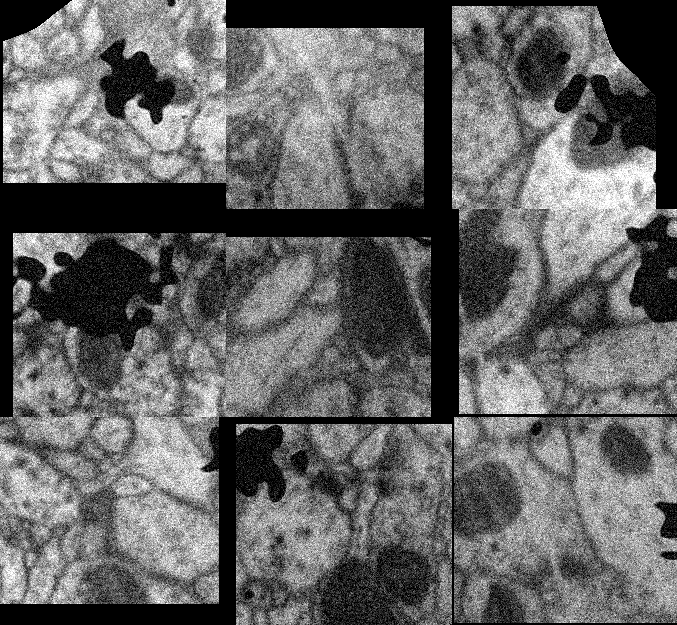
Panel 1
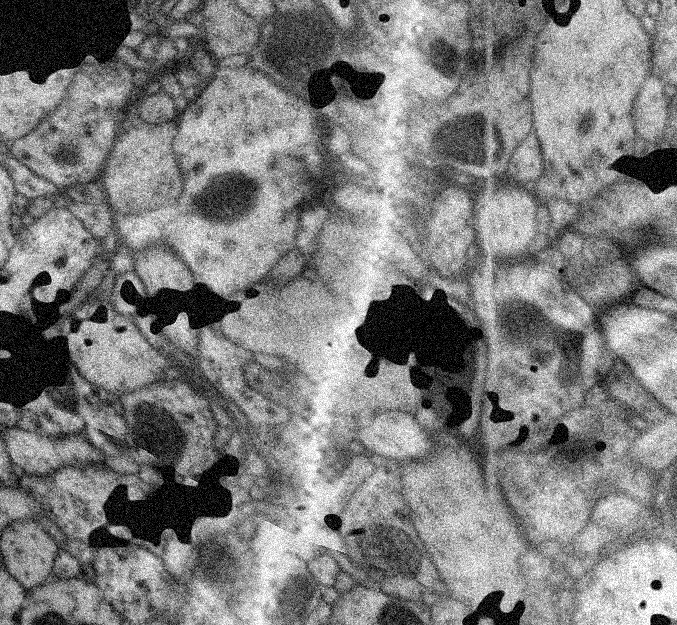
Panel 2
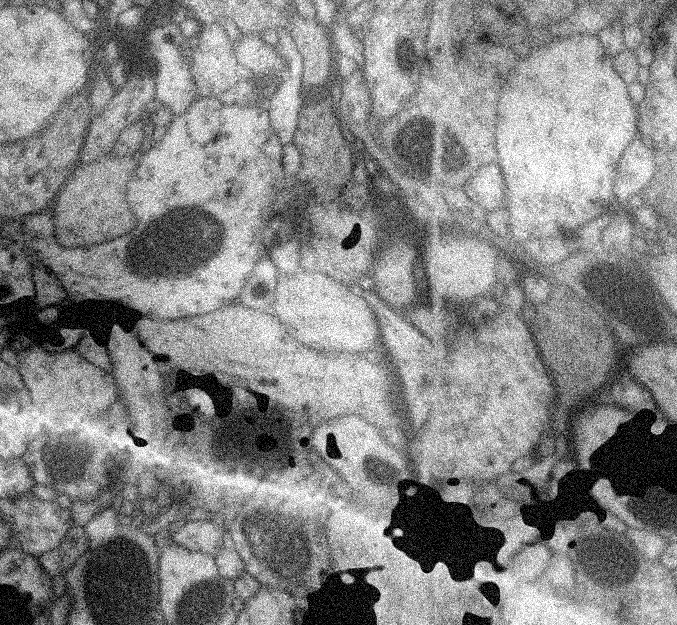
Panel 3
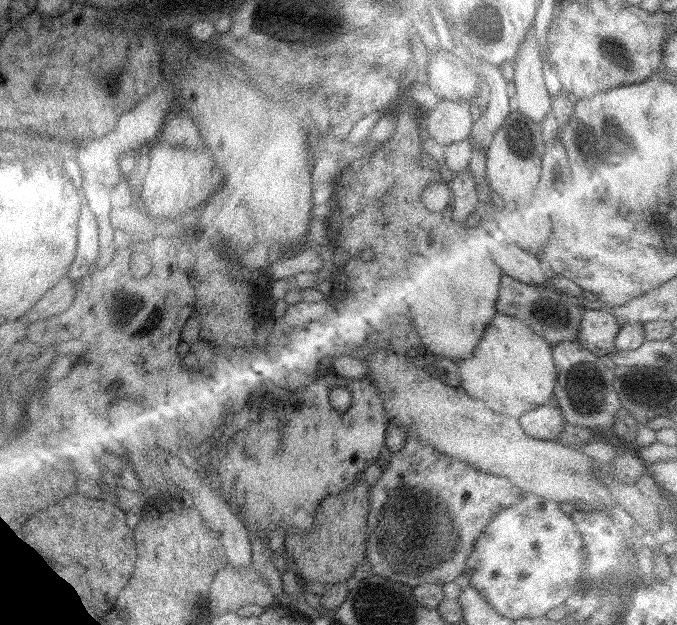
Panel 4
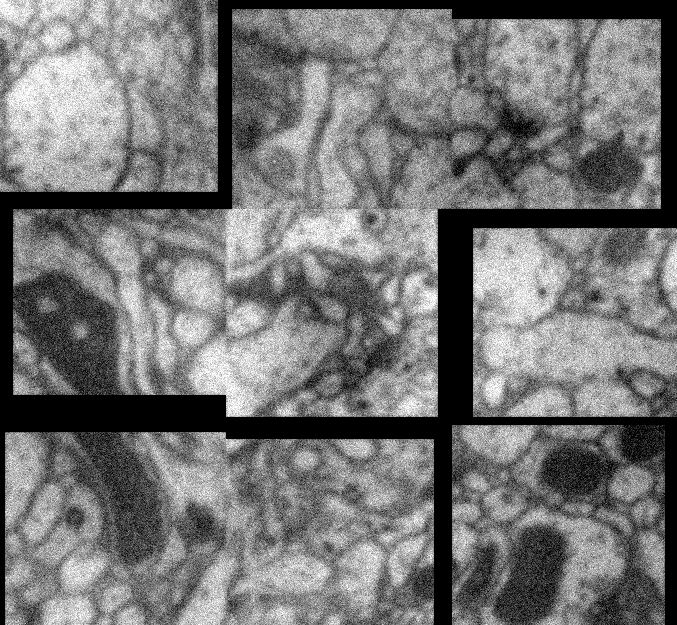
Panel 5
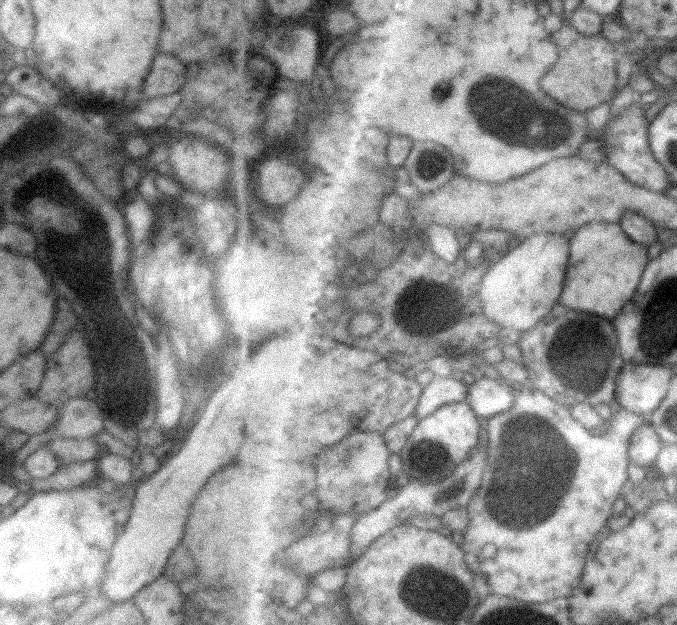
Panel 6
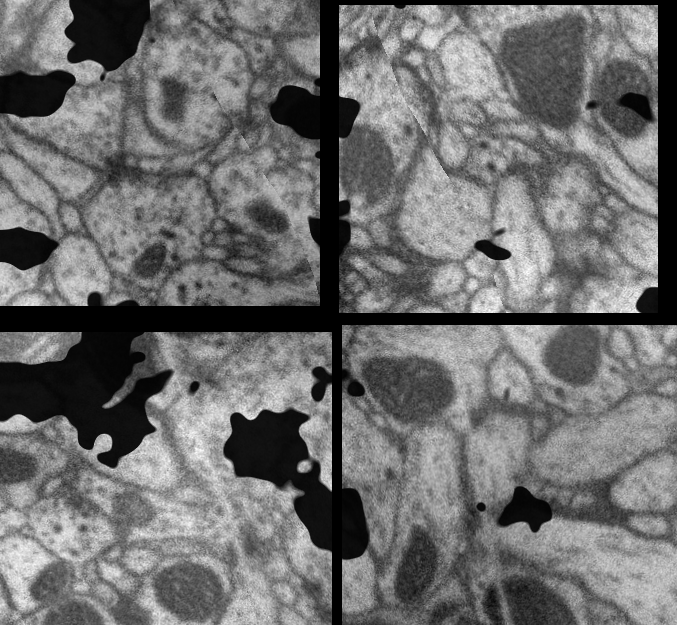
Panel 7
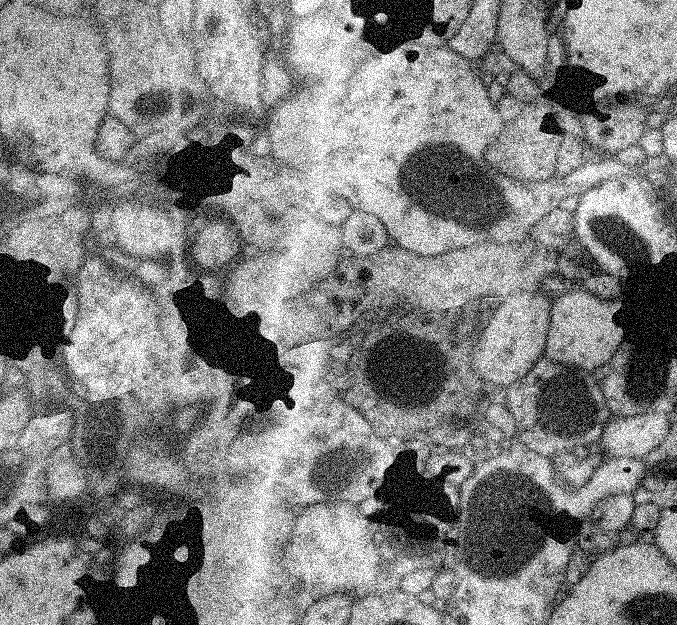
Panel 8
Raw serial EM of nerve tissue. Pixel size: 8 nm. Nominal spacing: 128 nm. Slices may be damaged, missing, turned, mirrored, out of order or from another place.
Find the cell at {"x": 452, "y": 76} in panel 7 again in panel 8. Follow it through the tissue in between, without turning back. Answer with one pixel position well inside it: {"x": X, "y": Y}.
{"x": 449, "y": 7}

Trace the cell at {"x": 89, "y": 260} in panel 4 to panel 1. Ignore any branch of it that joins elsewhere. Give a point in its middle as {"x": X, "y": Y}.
{"x": 549, "y": 444}

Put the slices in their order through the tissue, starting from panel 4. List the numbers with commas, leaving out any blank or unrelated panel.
4, 5, 6, 8, 3, 2, 1, 7

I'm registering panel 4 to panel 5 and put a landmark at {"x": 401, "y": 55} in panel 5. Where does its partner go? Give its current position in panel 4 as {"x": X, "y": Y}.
{"x": 142, "y": 575}

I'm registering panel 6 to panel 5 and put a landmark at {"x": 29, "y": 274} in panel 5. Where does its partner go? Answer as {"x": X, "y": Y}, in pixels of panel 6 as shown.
{"x": 16, "y": 172}

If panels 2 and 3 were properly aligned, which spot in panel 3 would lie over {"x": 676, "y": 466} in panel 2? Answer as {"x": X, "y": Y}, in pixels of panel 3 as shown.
{"x": 577, "y": 530}

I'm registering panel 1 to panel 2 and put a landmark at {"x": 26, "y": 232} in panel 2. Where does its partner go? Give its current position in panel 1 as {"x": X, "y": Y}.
{"x": 19, "y": 520}

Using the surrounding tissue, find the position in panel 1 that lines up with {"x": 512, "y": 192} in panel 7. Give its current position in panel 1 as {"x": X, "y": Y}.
{"x": 259, "y": 564}

